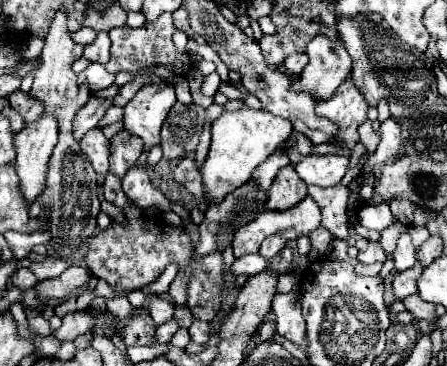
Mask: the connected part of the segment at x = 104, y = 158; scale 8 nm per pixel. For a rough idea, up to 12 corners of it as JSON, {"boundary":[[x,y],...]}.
{"boundary":[[96,127],[81,139],[81,151],[99,177],[109,171],[110,142]]}

